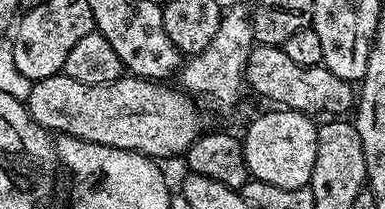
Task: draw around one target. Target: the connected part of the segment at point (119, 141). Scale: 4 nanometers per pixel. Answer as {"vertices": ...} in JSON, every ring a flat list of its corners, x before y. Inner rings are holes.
{"vertices":[[59,72,33,81,30,88,26,105,32,119,53,134,69,134,110,148,137,150,153,160,183,155,202,134,201,107,183,89,171,90,168,84,156,80,122,76,113,82,91,86]]}

